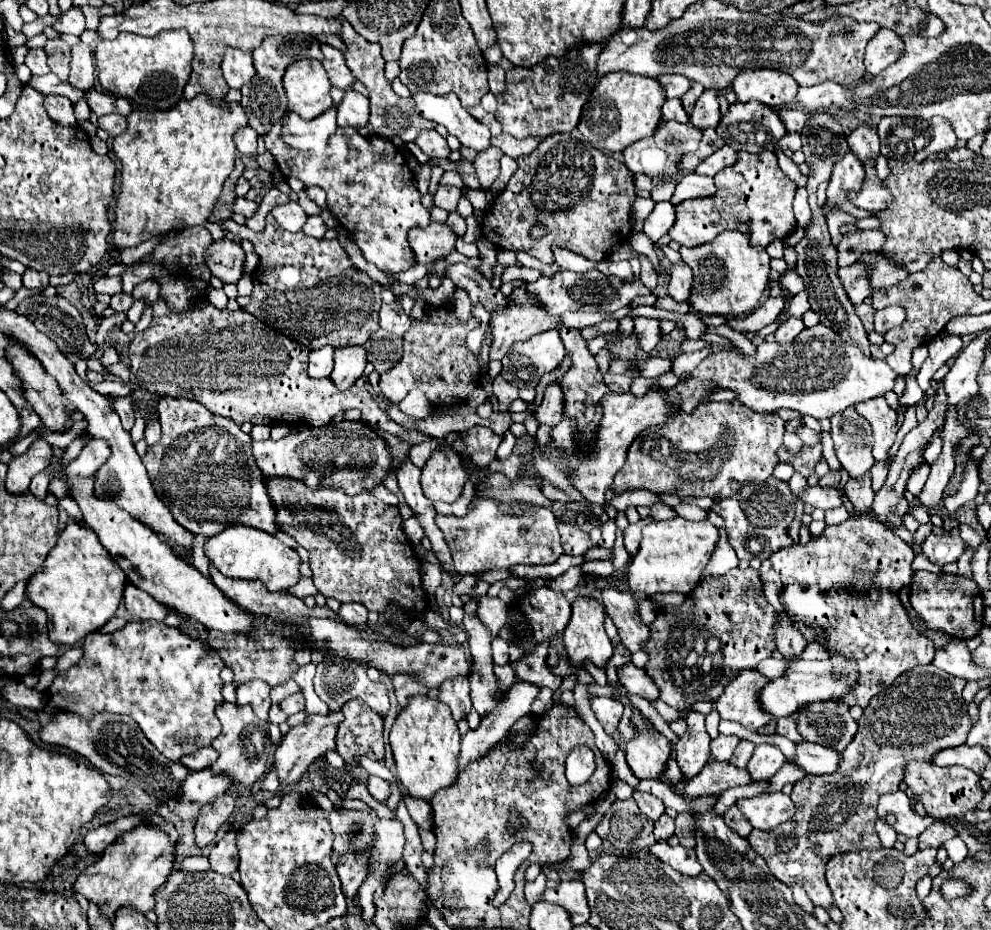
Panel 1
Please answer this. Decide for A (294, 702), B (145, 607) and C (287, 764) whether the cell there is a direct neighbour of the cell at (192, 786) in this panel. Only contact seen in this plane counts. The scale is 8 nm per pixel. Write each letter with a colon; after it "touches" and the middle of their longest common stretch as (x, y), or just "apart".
A: apart
B: apart
C: apart

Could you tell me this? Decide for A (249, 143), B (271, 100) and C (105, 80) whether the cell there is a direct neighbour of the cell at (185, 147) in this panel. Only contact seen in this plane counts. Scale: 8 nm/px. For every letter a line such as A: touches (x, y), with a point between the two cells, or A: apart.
A: touches (234, 138)
B: touches (244, 113)
C: touches (157, 109)

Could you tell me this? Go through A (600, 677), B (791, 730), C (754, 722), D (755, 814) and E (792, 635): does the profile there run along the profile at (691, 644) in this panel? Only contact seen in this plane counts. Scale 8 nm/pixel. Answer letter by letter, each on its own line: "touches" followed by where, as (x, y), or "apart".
A: apart
B: apart
C: touches (730, 680)
D: apart
E: touches (773, 631)

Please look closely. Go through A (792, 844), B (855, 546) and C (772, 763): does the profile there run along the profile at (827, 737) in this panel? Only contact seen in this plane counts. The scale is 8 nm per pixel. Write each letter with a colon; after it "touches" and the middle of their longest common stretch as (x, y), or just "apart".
A: touches (852, 738)
B: touches (842, 703)
C: apart

